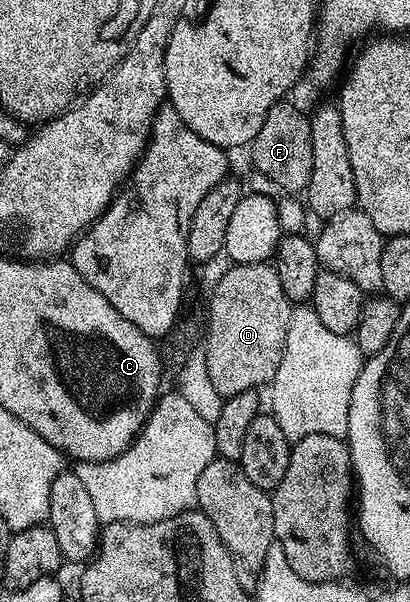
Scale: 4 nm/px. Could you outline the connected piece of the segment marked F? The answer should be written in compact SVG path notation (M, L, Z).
M288 99L277 101L275 105L268 107L268 115L264 115L264 127L260 127L260 131L254 136L248 152L254 160L253 168L266 176L274 184L275 190L301 194L312 175L312 131L309 116L301 113Z

